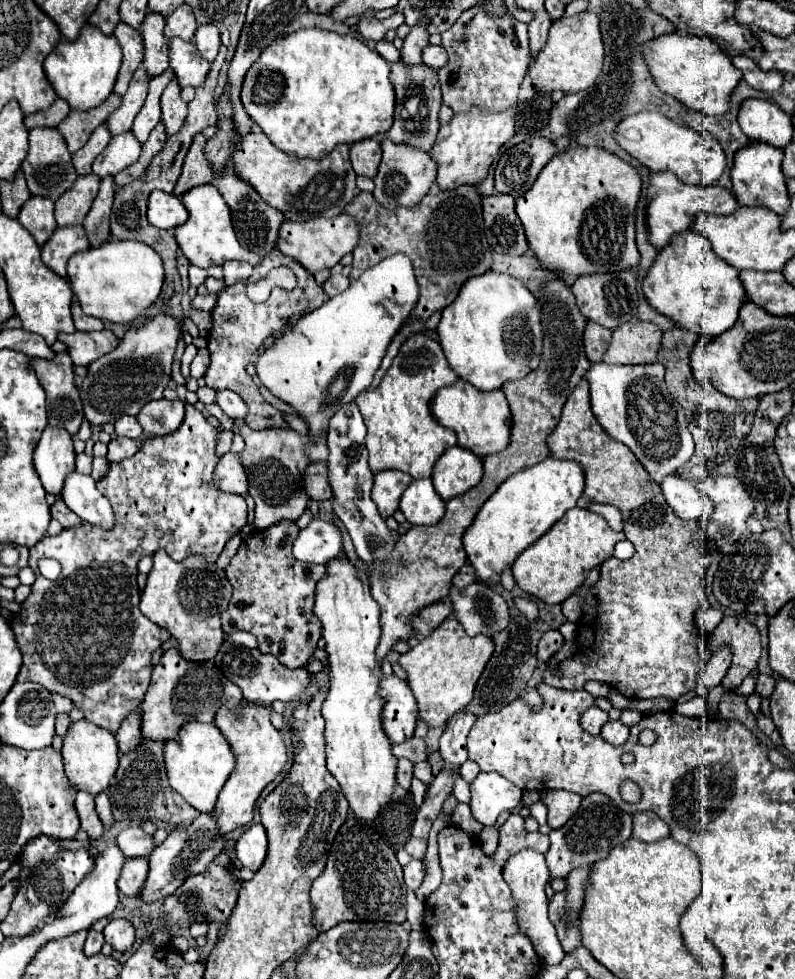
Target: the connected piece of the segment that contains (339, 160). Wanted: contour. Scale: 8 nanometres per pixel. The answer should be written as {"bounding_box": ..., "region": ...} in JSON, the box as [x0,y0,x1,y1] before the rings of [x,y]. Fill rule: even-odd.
{"bounding_box":[232,134,360,222],"region":[[[246,134],[232,150],[232,166],[234,174],[248,182],[260,198],[270,204],[272,208],[280,210],[286,220],[292,222],[306,222],[318,216],[338,216],[344,212],[346,204],[354,200],[354,196],[360,194],[356,186],[356,172],[352,170],[350,158],[348,158],[348,144],[338,144],[328,156],[320,160],[312,158],[292,158],[276,146],[262,134]]]}

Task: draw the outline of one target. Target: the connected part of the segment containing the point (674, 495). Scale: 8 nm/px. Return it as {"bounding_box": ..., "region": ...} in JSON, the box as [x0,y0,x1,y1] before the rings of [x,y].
{"bounding_box":[660,474,714,520],"region":[[[678,474],[666,476],[660,486],[668,506],[684,520],[704,520],[714,510],[712,500]]]}

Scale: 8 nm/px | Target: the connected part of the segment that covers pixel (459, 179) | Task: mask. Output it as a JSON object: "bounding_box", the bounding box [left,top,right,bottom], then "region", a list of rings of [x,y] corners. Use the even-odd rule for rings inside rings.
{"bounding_box":[430,110,514,190],"region":[[[470,110],[468,114],[454,114],[452,122],[440,126],[434,148],[430,150],[432,160],[438,164],[436,184],[440,190],[454,190],[462,184],[474,186],[486,180],[488,168],[494,162],[500,146],[514,136],[514,110],[504,114],[480,114],[480,110]]]}

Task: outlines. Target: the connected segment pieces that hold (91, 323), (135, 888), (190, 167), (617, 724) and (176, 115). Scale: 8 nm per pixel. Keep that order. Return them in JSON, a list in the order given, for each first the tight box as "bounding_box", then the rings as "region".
[{"bounding_box":[72,304,104,332],"region":[[[74,304],[72,306],[72,316],[74,316],[74,324],[76,324],[76,330],[80,332],[92,332],[92,330],[102,330],[104,324],[102,320],[96,320],[96,318],[90,318],[82,312],[80,304]]]},{"bounding_box":[118,858,148,896],"region":[[[128,858],[122,864],[122,872],[118,878],[118,888],[126,896],[138,896],[144,878],[148,876],[148,860],[144,858]]]},{"bounding_box":[174,134,212,196],"region":[[[198,134],[194,138],[188,154],[186,154],[182,174],[180,174],[180,178],[178,178],[176,186],[174,186],[176,196],[182,196],[184,192],[188,192],[194,186],[212,182],[212,166],[204,158],[204,144],[206,144],[206,138],[202,134]]]},{"bounding_box":[602,720,630,746],"region":[[[610,720],[602,728],[602,736],[614,746],[624,744],[628,740],[628,732],[630,732],[630,728],[626,724],[622,724],[620,720]]]},{"bounding_box":[162,78,186,136],"region":[[[174,78],[162,94],[162,124],[166,126],[168,136],[176,134],[182,128],[186,114],[186,102],[180,98],[180,84]]]}]

